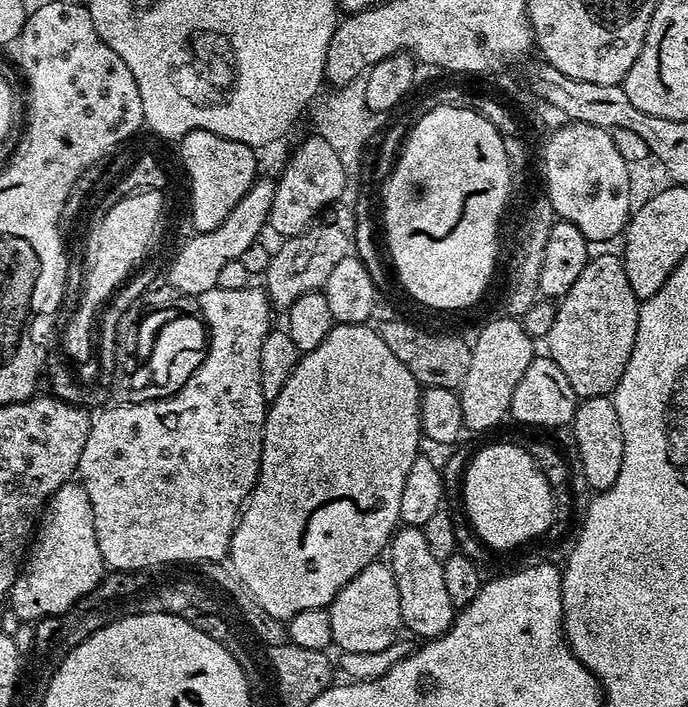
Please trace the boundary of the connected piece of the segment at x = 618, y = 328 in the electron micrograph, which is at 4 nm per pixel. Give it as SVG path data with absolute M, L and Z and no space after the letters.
M593 255L574 286L559 297L554 326L550 326L546 337L546 352L558 362L577 398L608 396L618 386L634 350L640 306L619 255Z

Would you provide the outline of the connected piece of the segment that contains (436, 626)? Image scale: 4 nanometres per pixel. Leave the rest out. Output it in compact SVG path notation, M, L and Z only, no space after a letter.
M397 527L386 549L386 560L398 582L403 627L407 631L409 628L413 637L441 636L452 625L454 609L450 602L450 593L446 590L446 582L442 579L442 561L434 558L433 552L430 551L423 527Z

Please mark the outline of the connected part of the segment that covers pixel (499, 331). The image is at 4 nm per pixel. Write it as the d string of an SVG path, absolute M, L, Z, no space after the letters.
M516 318L492 320L471 341L470 370L460 383L458 395L462 406L465 429L472 432L488 432L503 422L510 413L510 402L514 398L514 386L518 386L526 366L530 366L534 355L533 337L526 334L523 323Z

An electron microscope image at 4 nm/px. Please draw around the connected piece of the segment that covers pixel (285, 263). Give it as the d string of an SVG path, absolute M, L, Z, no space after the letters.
M344 202L324 209L322 215L304 232L287 237L280 249L272 252L272 261L262 280L269 301L276 310L287 310L302 294L323 289L334 266L353 255L356 243L356 213Z

